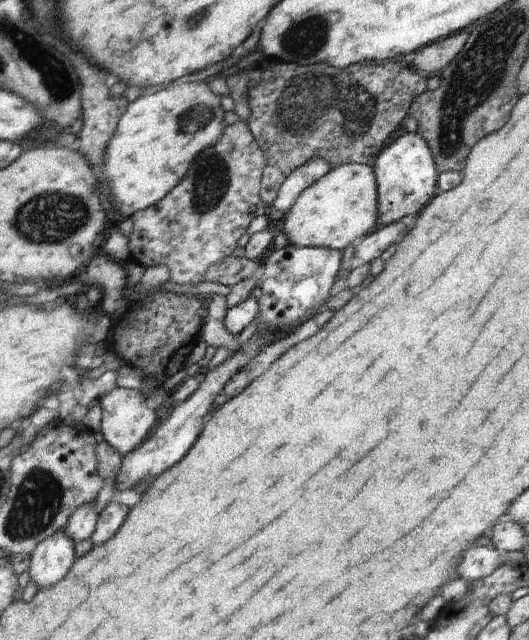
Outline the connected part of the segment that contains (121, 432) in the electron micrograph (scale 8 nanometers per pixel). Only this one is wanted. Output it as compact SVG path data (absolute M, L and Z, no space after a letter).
M115 387L99 399L103 408L103 439L112 445L123 457L143 445L156 429L158 417L141 390Z

